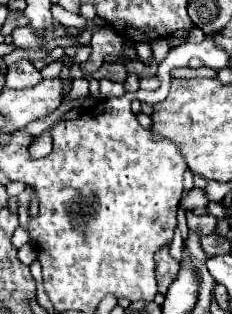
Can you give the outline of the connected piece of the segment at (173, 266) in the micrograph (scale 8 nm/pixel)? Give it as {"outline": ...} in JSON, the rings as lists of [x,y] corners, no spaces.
{"outline":[[[168,245],[166,247],[160,247],[156,251],[156,277],[158,277],[158,291],[160,293],[166,293],[168,285],[172,283],[172,279],[178,275],[178,261],[170,257],[168,253]]]}

